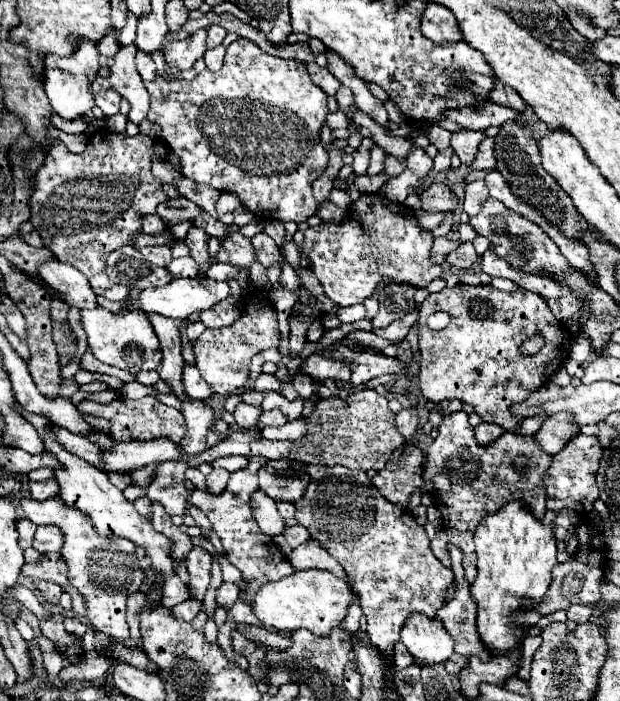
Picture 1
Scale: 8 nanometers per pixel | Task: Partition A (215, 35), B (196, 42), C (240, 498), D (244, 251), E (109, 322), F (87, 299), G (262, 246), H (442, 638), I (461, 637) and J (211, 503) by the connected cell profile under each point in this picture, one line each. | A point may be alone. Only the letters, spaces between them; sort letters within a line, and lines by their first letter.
A
B
C J
D
E
F
G
H
I

